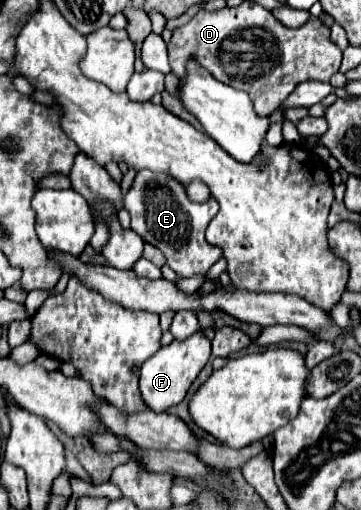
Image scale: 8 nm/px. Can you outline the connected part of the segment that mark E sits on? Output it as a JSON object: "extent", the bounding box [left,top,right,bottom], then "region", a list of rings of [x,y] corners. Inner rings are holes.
{"extent":[124,169,222,277],"region":[[[146,169],[138,171],[130,191],[124,197],[124,209],[128,209],[132,217],[132,231],[138,233],[146,243],[158,247],[178,277],[192,277],[198,273],[204,275],[222,257],[220,247],[214,247],[204,239],[208,221],[212,221],[212,217],[218,213],[216,199],[210,197],[204,203],[190,201],[186,187],[174,177]],[[146,177],[152,179],[146,181]]]}

